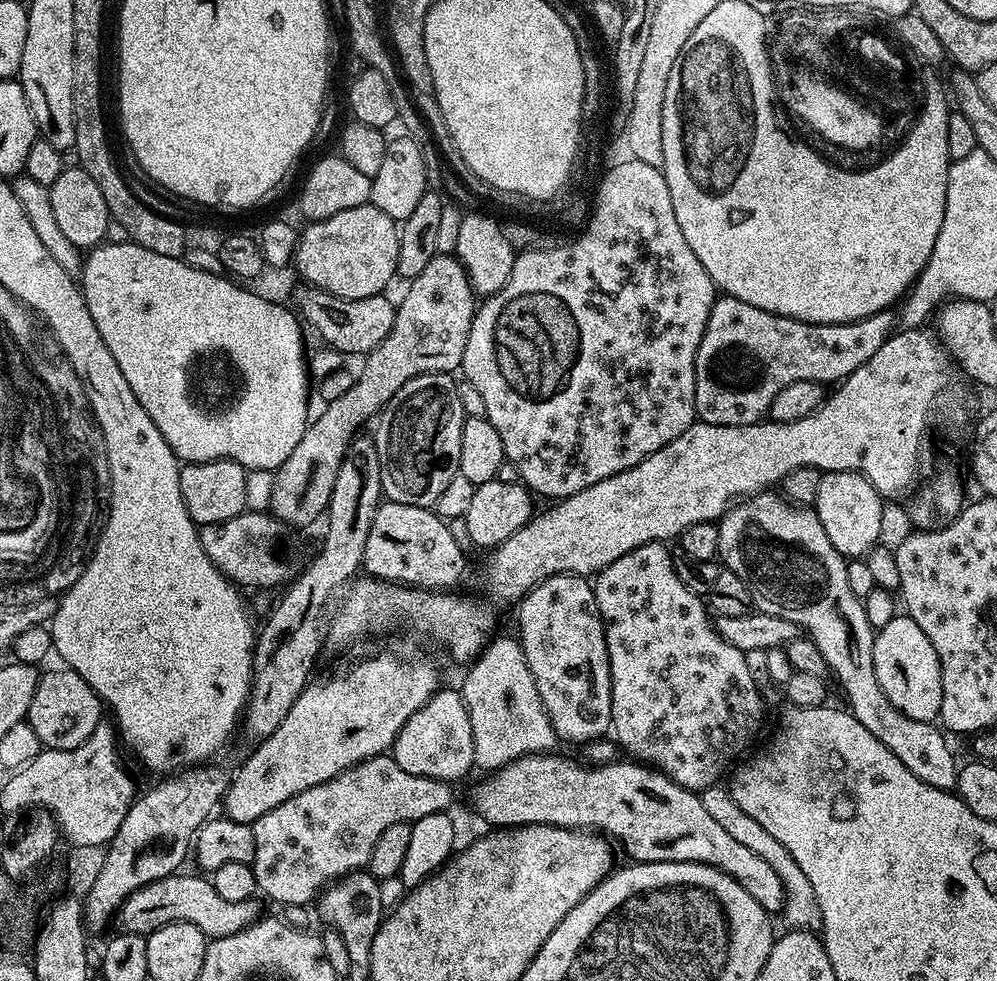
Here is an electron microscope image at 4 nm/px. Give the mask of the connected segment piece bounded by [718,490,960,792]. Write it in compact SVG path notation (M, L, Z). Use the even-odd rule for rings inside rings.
M765 490L741 499L720 517L719 559L723 567L738 574L738 578L746 582L752 595L752 603L759 611L794 622L797 629L803 630L814 646L822 650L822 658L826 658L829 673L833 677L836 675L836 680L848 699L847 707L852 716L858 718L858 722L862 722L862 726L866 726L866 730L870 730L870 734L874 734L874 738L878 738L878 742L882 742L882 746L886 746L886 750L890 750L890 754L894 754L894 758L898 758L898 762L902 762L906 770L910 770L910 774L922 778L922 782L938 790L953 791L960 770L958 759L956 760L948 745L949 737L935 723L915 720L902 714L902 710L898 710L898 706L894 706L894 702L886 698L882 686L878 686L872 653L874 624L868 611L864 609L863 599L856 596L854 590L850 590L850 582L846 582L848 560L840 556L838 550L834 550L834 542L826 538L826 530L822 530L822 522L815 507L791 503L783 495L775 496L774 493L775 491Z

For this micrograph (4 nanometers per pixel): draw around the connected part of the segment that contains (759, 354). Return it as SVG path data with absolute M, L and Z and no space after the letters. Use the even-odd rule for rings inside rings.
M721 295L710 310L706 334L702 334L696 355L696 415L703 423L718 426L742 426L763 421L778 390L790 386L790 382L803 380L825 386L847 380L854 370L870 362L870 358L882 350L896 327L897 317L891 311L845 324L807 324L758 310L758 306L750 306L750 302L742 302L733 296Z

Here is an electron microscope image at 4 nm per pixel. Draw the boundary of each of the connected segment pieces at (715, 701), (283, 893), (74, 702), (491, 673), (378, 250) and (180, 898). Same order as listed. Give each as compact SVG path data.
M657 542L638 546L638 550L630 550L630 554L622 554L622 558L610 562L610 566L606 566L599 572L595 577L594 587L600 621L604 623L604 637L610 662L610 678L612 679L611 731L614 733L615 743L623 751L625 748L629 752L625 752L629 757L640 762L647 762L651 767L663 772L664 775L669 776L671 780L678 782L684 788L703 790L713 787L719 781L716 779L724 771L727 773L745 755L743 752L755 742L756 735L759 734L760 727L764 724L764 700L760 697L759 690L756 689L756 680L752 677L751 666L748 665L749 657L745 653L739 652L734 646L730 646L730 642L726 642L718 635L713 617L710 615L705 601L698 594L694 594L694 590L686 590L686 585L678 579L678 574L674 574L672 552L667 543Z
M385 754L372 756L370 759L362 761L361 764L355 764L353 768L339 772L333 780L327 780L318 786L310 786L310 790L302 790L302 794L294 794L294 798L286 798L286 802L282 802L282 806L274 806L274 810L262 814L262 818L258 818L255 824L252 825L254 858L251 865L254 870L257 889L261 893L265 892L274 903L280 904L279 906L287 906L289 904L311 905L311 900L313 903L329 884L339 880L341 876L348 876L351 872L367 869L368 859L374 850L374 842L378 842L378 837L382 834L382 830L387 830L387 828L394 826L398 822L412 824L435 812L448 812L452 804L452 788L453 785L447 780L435 780L434 778L426 778L418 774L406 774L406 770L402 770L402 766L398 766L398 762L394 762L391 755Z
M60 666L57 672L45 671L34 690L34 698L30 701L26 722L38 734L41 745L45 749L74 750L94 734L94 730L102 723L100 716L102 701L88 683L67 666Z
M499 636L489 640L483 652L472 661L465 671L469 672L462 687L464 705L470 714L470 730L474 734L475 767L488 768L484 770L504 768L523 756L547 753L558 744L519 639Z
M371 202L363 204L362 206L354 206L354 210L342 210L342 214L334 214L334 218L326 218L325 220L318 220L307 225L308 229L305 232L299 233L296 241L296 251L294 253L294 268L304 275L303 279L307 283L314 285L315 288L326 290L330 294L334 294L338 298L370 298L371 296L381 295L385 291L391 280L396 276L396 267L398 266L398 238L400 237L400 230L397 221L391 220L386 214L382 214L382 210L378 210Z
M173 874L134 890L134 894L126 897L124 905L116 913L115 923L120 923L119 927L123 931L147 938L154 930L167 924L190 922L198 926L198 930L202 930L205 936L215 938L234 934L261 919L262 912L255 899L246 902L226 902L226 898L220 897L214 891L211 879L204 877L203 880L200 876L184 875Z

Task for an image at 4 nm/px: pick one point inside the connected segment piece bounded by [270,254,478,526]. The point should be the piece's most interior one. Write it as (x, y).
(433, 319)

